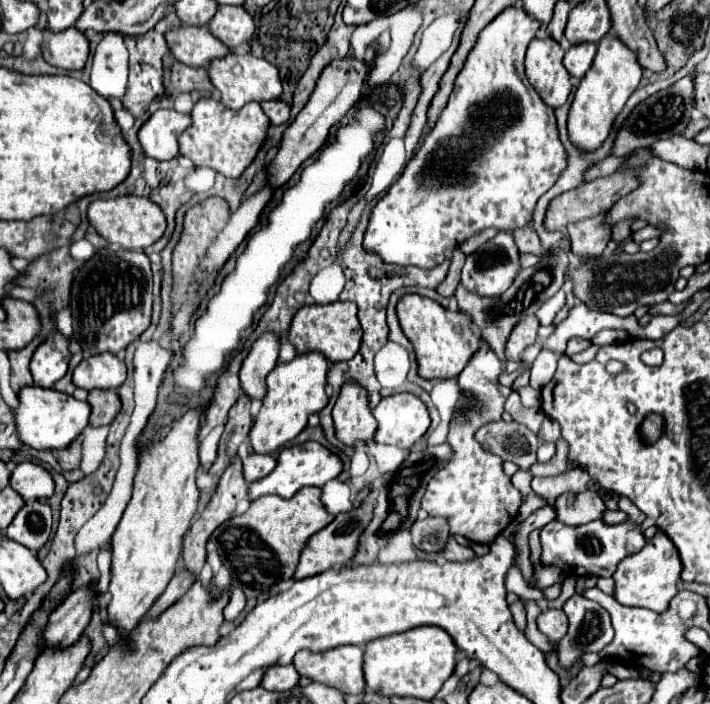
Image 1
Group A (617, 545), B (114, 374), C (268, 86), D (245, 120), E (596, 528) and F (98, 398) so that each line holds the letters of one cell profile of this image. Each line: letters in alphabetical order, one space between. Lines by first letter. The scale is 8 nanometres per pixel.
A E
B
C
D
F

